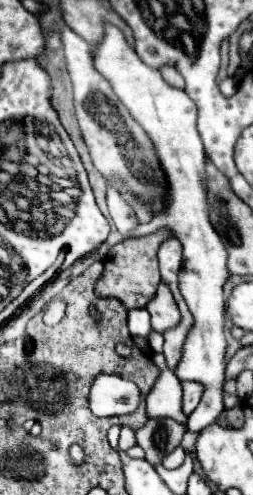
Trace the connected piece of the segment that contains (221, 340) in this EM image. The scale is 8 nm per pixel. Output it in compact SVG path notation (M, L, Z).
M105 24L105 34L101 44L93 46L93 66L105 80L109 80L115 96L125 104L129 114L141 124L153 148L157 152L159 164L167 176L169 196L165 206L157 210L153 220L141 224L131 231L131 238L140 238L167 228L183 246L183 266L179 274L179 290L189 310L195 318L195 326L187 336L183 358L177 368L177 378L197 380L205 384L205 394L195 412L189 416L187 430L199 432L209 424L215 424L223 414L221 384L225 382L225 336L223 336L223 286L229 278L227 270L227 250L223 240L215 232L209 220L207 204L207 176L205 176L205 152L197 132L197 106L189 96L169 86L159 70L147 66L139 54L129 46L123 32L113 24Z

